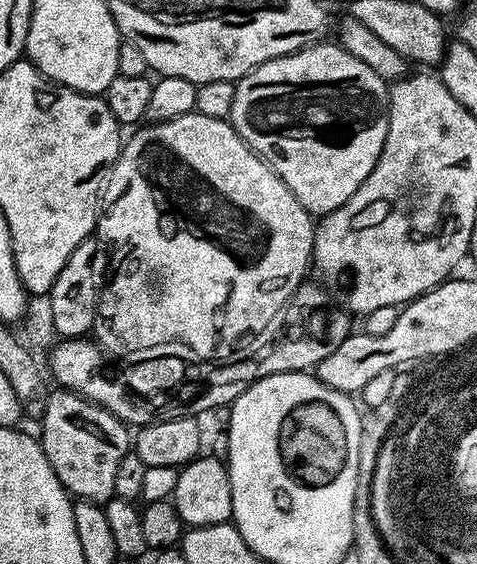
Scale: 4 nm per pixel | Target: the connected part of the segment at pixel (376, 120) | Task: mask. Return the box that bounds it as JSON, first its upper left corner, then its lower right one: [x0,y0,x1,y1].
[229,43,389,215]

